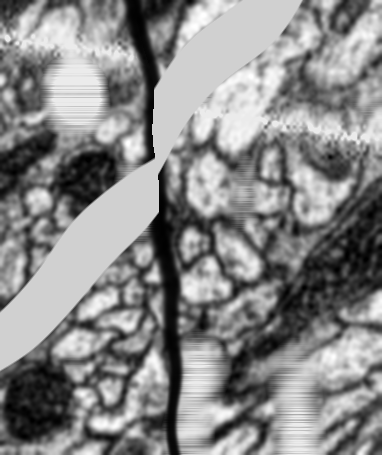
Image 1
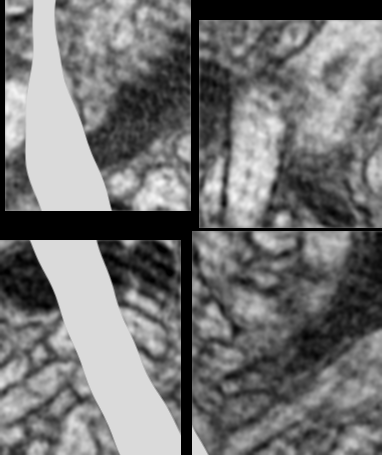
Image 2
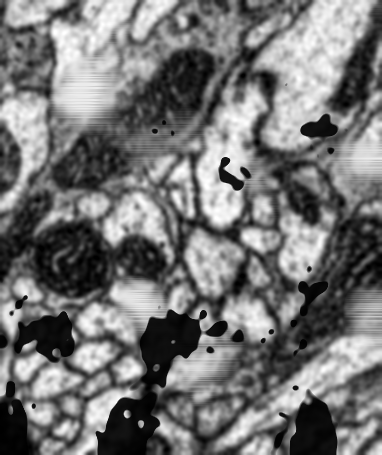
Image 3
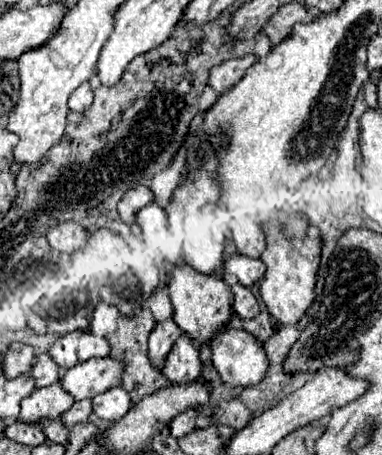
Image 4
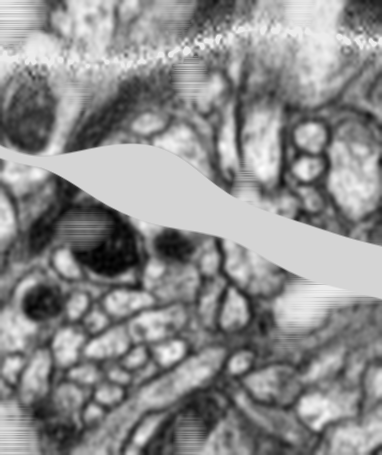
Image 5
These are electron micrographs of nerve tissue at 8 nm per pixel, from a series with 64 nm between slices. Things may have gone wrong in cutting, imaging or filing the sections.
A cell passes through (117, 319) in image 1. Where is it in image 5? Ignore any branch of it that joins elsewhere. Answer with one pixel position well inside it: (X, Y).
(155, 325)

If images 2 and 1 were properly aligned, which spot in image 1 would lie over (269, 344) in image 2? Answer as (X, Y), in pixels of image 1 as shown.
(261, 311)

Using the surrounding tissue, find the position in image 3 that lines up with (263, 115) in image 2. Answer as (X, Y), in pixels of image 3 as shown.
(240, 100)

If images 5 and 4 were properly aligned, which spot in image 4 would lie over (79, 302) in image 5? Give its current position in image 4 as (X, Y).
(24, 355)

